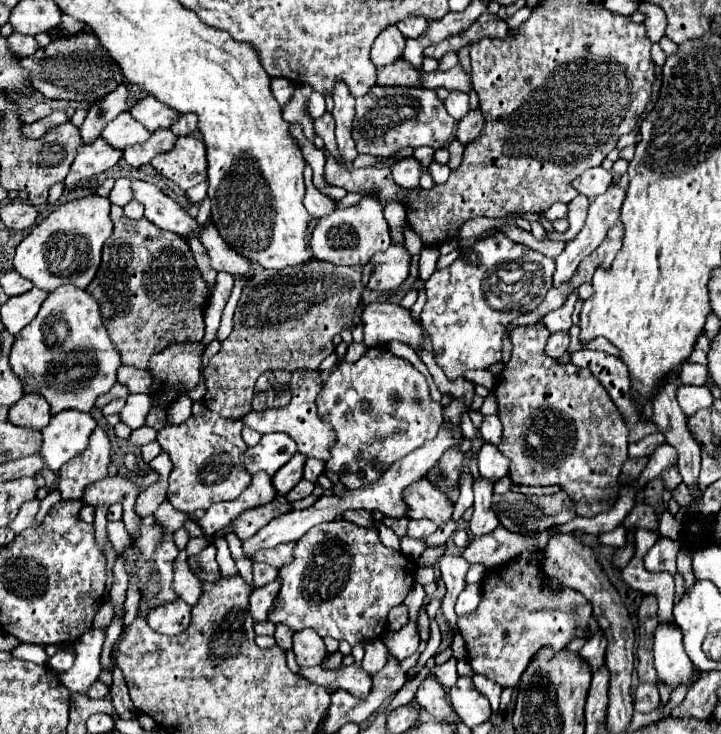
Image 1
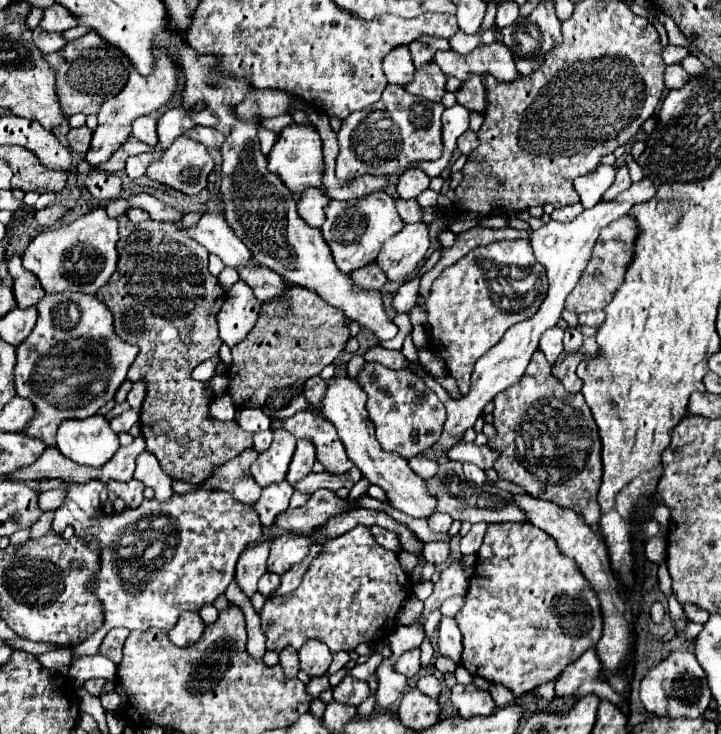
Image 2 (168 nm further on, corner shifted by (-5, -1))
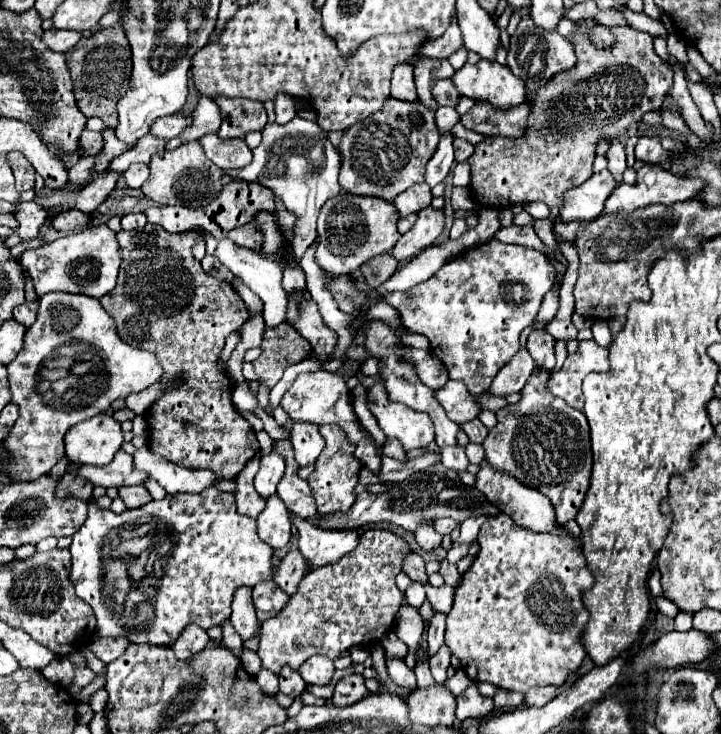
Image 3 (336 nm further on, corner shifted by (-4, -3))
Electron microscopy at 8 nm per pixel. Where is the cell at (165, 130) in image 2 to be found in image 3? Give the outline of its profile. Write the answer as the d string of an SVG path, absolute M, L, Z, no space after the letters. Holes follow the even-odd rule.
M201 98L197 108L193 110L191 118L193 118L191 124L183 130L183 138L177 136L177 138L169 140L165 150L175 150L179 144L185 144L185 142L191 142L191 140L199 140L199 136L219 130L221 114L219 114L219 106L215 104L215 100L203 100Z

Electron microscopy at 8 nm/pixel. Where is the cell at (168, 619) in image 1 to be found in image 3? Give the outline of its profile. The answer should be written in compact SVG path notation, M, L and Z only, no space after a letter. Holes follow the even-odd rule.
M189 624L183 630L183 636L179 636L171 648L173 648L177 658L187 660L193 654L197 654L199 650L203 650L207 646L207 642L209 642L207 632L203 628L199 628L199 626L195 626L195 624Z

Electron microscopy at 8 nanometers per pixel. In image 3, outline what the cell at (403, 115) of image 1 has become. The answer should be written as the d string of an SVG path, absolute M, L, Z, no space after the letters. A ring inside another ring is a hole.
M387 98L387 104L379 112L343 132L339 148L343 156L343 172L339 174L339 184L351 194L375 196L391 202L409 186L423 182L425 164L435 154L437 142L439 130L435 110L421 104L421 100L407 102Z

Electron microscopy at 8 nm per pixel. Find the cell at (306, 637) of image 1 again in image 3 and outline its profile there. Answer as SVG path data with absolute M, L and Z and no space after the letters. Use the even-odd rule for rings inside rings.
M311 656L311 660L305 660L303 666L299 668L299 674L303 676L303 680L311 686L329 684L333 678L333 672L335 672L333 660L329 660L327 656Z

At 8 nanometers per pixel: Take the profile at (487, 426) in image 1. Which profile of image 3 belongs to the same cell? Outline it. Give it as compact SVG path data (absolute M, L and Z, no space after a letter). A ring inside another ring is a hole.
M471 420L471 422L463 424L463 430L465 430L467 436L471 438L471 442L479 442L479 444L481 444L481 442L487 438L487 434L489 434L487 426L485 426L481 420Z

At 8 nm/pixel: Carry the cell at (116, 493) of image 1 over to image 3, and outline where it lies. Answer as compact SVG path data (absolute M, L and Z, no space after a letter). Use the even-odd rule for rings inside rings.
M141 484L139 486L123 486L123 488L119 488L119 496L121 496L121 500L125 502L127 508L139 508L139 506L143 506L143 504L147 504L151 500L147 488L141 486Z

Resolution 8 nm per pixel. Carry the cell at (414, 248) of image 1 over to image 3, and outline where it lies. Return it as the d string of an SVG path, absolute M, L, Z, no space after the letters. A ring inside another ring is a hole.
M339 194L327 200L317 220L319 266L335 276L353 274L369 258L385 254L391 248L391 244L395 244L395 240L399 238L397 222L399 222L399 212L387 200L379 200L373 196L355 196L355 194Z

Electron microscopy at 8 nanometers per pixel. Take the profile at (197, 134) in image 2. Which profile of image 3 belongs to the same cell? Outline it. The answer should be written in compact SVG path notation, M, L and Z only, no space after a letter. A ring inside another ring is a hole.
M205 134L199 138L205 156L219 168L243 168L251 162L253 154L243 138L223 140L217 134Z

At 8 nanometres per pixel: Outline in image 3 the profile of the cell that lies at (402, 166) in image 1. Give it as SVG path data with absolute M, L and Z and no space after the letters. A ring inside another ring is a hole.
M423 182L423 184L413 184L405 192L401 192L393 200L393 204L397 206L397 210L399 210L401 216L407 216L411 212L419 212L419 210L427 208L429 202L431 202L431 198L433 198L431 196L431 188Z

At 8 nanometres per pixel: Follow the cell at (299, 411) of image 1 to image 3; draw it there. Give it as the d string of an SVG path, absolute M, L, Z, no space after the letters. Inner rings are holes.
M321 426L321 436L325 438L325 448L317 458L315 464L315 472L307 478L315 502L317 502L317 510L319 514L331 514L331 512L345 512L351 508L351 504L355 502L353 496L353 488L357 486L357 474L361 470L359 460L355 460L353 456L353 446L349 444L349 440L343 436L343 430L337 426Z

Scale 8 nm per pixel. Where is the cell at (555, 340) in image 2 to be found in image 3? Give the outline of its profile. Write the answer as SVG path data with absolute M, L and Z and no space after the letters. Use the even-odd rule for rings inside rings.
M533 330L527 338L527 350L533 356L535 364L541 368L553 370L555 368L555 338L547 330Z

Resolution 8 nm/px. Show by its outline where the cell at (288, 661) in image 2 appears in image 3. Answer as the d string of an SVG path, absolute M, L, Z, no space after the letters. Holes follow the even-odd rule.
M283 666L279 674L279 690L289 696L299 696L305 690L305 682L297 670L293 670L291 666Z

